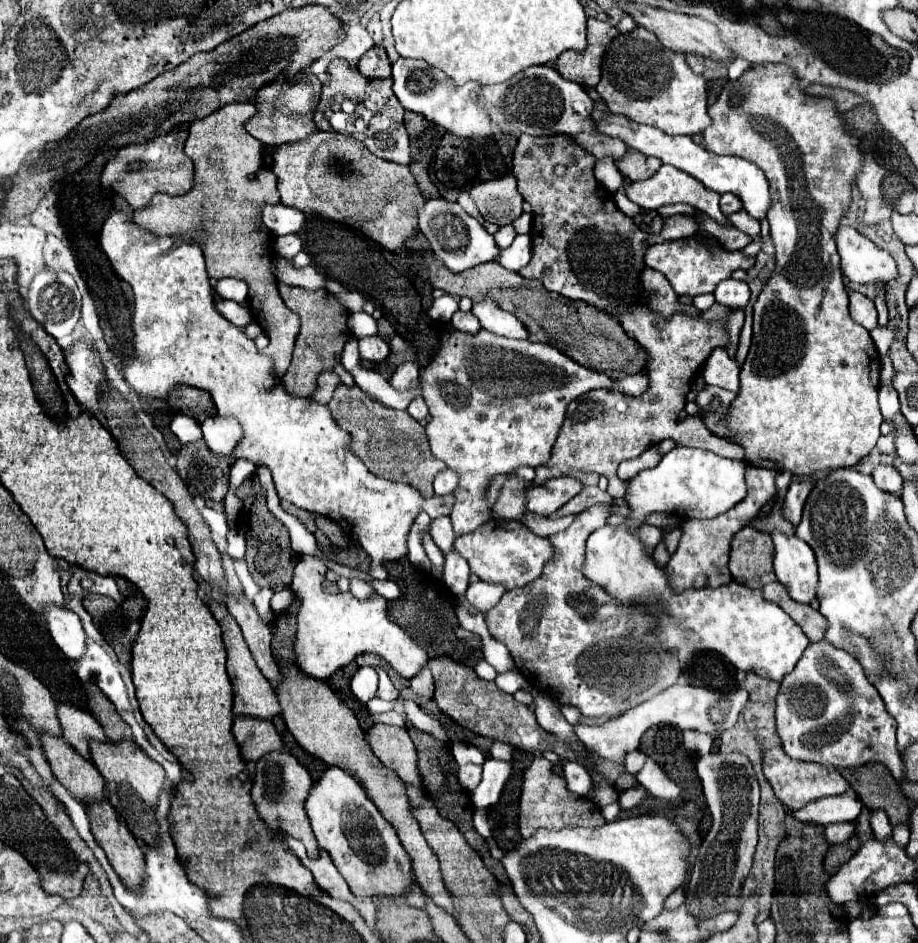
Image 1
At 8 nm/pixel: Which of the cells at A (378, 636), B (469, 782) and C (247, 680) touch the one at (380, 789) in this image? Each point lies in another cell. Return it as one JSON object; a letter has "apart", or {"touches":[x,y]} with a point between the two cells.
{"A":{"touches":[306,673]},"B":"apart","C":{"touches":[278,701]}}

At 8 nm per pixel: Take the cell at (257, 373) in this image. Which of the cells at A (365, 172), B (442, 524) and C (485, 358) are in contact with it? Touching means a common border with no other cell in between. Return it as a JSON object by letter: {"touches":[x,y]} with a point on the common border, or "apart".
{"A":"apart","B":{"touches":[440,516]},"C":{"touches":[453,504]}}

